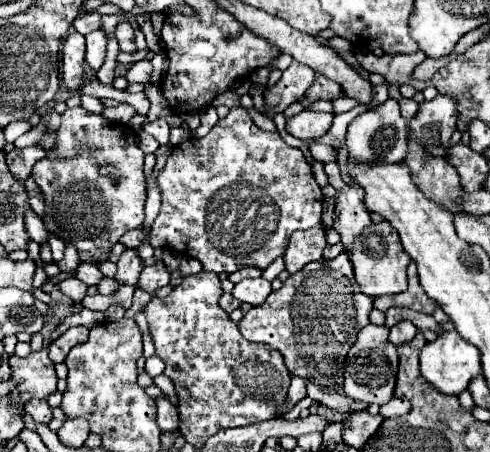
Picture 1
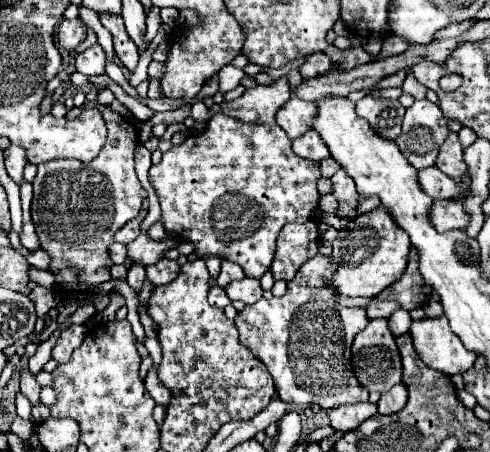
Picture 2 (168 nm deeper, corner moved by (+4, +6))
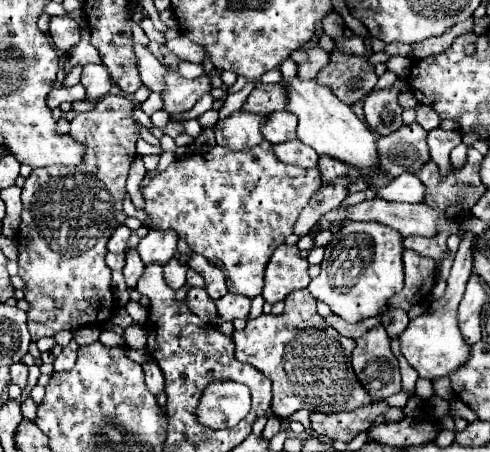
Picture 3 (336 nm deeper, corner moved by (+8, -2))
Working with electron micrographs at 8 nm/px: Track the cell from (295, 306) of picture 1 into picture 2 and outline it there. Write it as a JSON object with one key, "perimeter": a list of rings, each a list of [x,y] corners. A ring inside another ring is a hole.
{"perimeter":[[[316,254],[300,268],[296,278],[288,282],[288,292],[282,298],[260,298],[256,304],[246,306],[234,320],[240,332],[240,344],[246,346],[272,372],[278,398],[282,402],[302,408],[308,404],[318,404],[320,408],[328,410],[342,404],[356,404],[360,400],[368,400],[368,390],[360,386],[350,362],[352,340],[358,332],[366,328],[368,318],[364,318],[364,308],[342,308],[336,304],[336,292],[332,292],[332,288],[324,284],[330,274],[332,262],[328,260],[328,256]]]}

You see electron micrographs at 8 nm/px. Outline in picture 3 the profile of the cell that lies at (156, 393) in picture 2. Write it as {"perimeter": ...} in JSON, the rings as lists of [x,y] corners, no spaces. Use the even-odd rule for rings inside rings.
{"perimeter":[[[148,360],[148,362],[142,364],[142,368],[144,368],[144,374],[146,374],[146,388],[154,396],[162,394],[164,392],[164,376],[162,376],[160,366],[154,360]]]}

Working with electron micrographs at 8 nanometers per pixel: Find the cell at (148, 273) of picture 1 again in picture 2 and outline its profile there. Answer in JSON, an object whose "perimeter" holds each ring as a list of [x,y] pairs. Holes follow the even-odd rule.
{"perimeter":[[[162,258],[158,264],[146,268],[146,276],[158,286],[158,284],[168,284],[172,282],[180,272],[180,264],[176,260]]]}

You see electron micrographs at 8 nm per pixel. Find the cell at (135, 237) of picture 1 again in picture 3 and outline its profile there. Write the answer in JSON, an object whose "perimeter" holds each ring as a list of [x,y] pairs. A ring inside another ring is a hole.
{"perimeter":[[[126,224],[120,226],[120,228],[116,228],[114,234],[112,234],[112,238],[110,238],[110,242],[108,242],[108,250],[110,250],[110,252],[124,252],[130,234],[132,234],[132,232],[130,232],[130,228],[128,228]]]}

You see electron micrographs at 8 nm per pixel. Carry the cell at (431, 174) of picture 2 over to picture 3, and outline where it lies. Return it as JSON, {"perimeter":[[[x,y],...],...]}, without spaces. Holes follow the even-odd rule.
{"perimeter":[[[402,174],[402,176],[396,176],[392,184],[380,188],[376,194],[392,202],[422,202],[424,192],[426,188],[416,174]]]}

